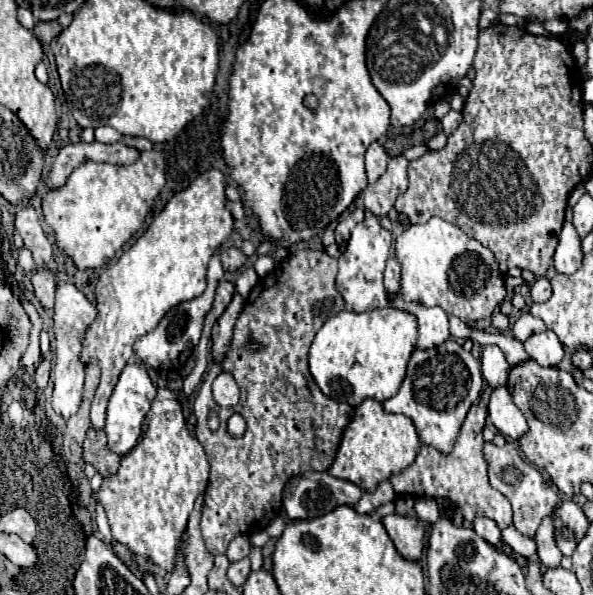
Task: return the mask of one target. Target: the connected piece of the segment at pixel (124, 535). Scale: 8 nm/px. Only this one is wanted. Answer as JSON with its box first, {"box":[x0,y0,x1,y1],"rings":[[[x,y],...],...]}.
{"box":[93,389,209,573],"rings":[[[159,389],[151,403],[145,435],[123,455],[117,475],[103,479],[93,499],[103,503],[113,539],[171,573],[189,513],[193,511],[197,495],[205,491],[207,477],[209,463],[205,451],[201,443],[189,435],[177,397],[169,389]]]}

